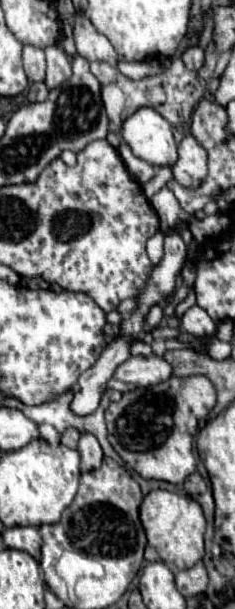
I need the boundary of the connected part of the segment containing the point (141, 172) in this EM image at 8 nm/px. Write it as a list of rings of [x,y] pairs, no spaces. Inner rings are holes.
[[[122,143],[122,145],[118,147],[118,153],[120,153],[120,157],[124,159],[128,171],[138,179],[138,182],[148,182],[149,178],[154,177],[155,171],[153,167],[140,159],[140,157],[136,157],[136,155],[132,153],[132,149],[130,149],[126,143]]]

